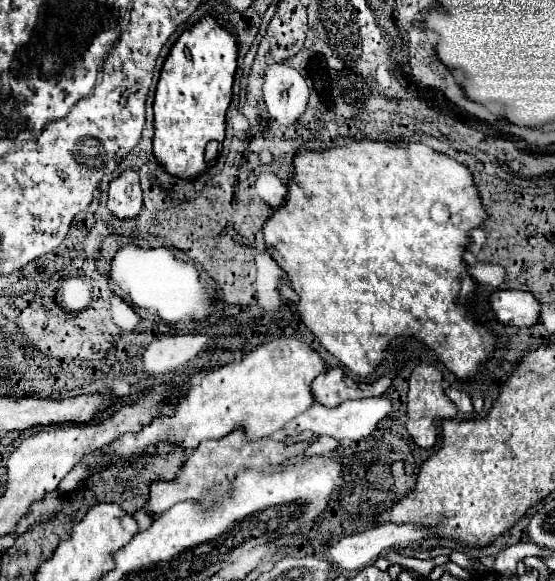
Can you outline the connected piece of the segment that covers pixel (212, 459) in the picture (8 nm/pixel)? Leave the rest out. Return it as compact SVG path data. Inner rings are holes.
M235 429L235 431L231 431L229 435L225 435L223 439L219 439L219 441L203 441L203 443L199 443L199 447L189 455L189 459L185 461L181 473L179 473L173 481L157 481L157 483L153 483L147 511L149 511L151 515L159 515L159 513L167 511L171 505L179 503L179 501L197 499L197 495L201 495L201 491L203 491L205 487L225 487L225 483L229 483L229 479L233 477L233 473L239 471L239 469L279 465L279 463L283 463L283 461L287 461L287 459L291 459L291 457L295 457L295 455L301 455L313 441L315 441L315 439L311 439L311 441L301 441L301 443L293 443L293 445L275 441L275 439L271 439L271 437L263 437L263 439L259 439L259 441L251 441L251 439L245 435L243 429Z

